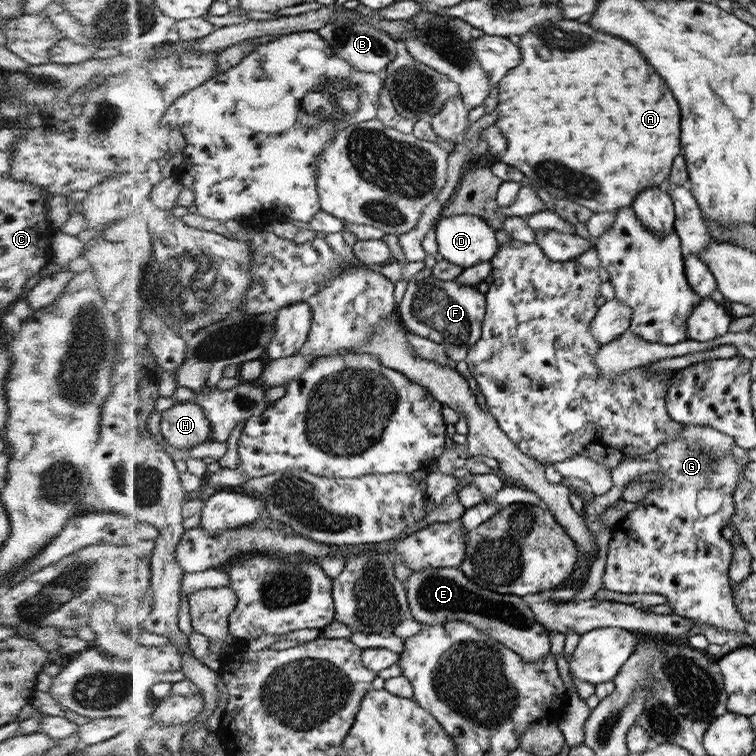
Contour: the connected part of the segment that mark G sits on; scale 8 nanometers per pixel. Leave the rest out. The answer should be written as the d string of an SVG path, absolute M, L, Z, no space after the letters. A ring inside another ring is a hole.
M684 424L680 438L653 451L658 455L660 466L658 479L653 481L656 486L642 500L636 501L636 508L612 527L603 588L622 594L662 594L678 616L724 630L747 632L745 624L748 622L736 610L733 588L730 588L732 546L720 534L735 514L734 494L745 468L742 460L732 454L734 444L732 436L714 428Z

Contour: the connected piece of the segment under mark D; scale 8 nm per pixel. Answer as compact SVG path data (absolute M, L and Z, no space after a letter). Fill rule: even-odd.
M457 214L449 217L440 217L435 224L436 242L439 253L443 258L462 266L464 269L478 265L480 262L488 262L499 252L498 233L486 220L473 214Z

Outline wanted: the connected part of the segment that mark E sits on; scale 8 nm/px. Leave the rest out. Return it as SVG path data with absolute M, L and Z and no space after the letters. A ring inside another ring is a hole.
M458 567L423 568L413 572L405 582L411 616L424 624L448 621L472 623L477 629L514 650L524 662L538 662L550 653L549 631L540 624L525 598L498 594L478 586Z

